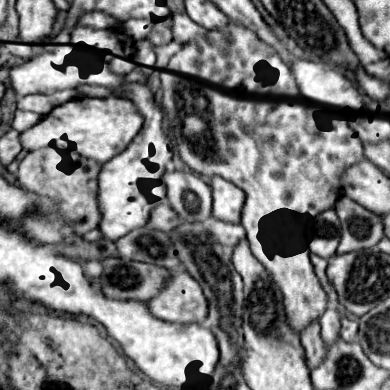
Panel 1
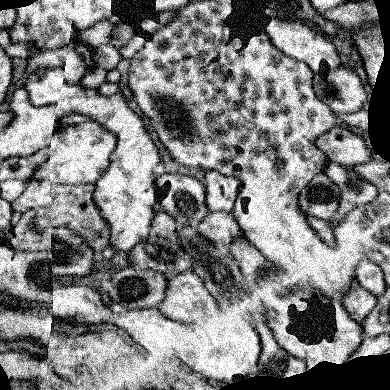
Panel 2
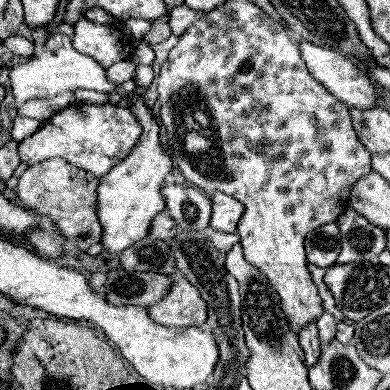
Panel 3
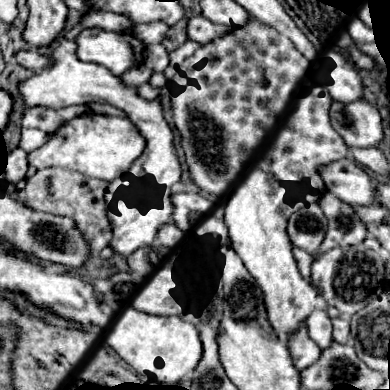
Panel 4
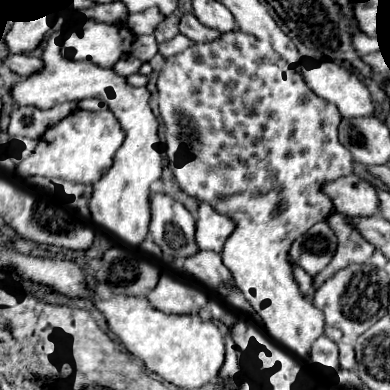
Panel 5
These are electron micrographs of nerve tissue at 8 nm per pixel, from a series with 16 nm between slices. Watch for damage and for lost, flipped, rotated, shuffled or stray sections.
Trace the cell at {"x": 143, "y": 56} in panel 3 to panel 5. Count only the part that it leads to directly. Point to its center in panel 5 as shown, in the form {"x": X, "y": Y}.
{"x": 146, "y": 46}

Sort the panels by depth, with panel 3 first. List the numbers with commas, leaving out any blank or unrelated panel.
3, 1, 4, 2, 5

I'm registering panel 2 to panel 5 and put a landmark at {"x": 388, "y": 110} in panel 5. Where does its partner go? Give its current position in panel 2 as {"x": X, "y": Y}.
{"x": 356, "y": 59}

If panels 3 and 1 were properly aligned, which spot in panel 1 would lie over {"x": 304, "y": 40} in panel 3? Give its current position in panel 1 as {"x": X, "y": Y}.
{"x": 295, "y": 57}

